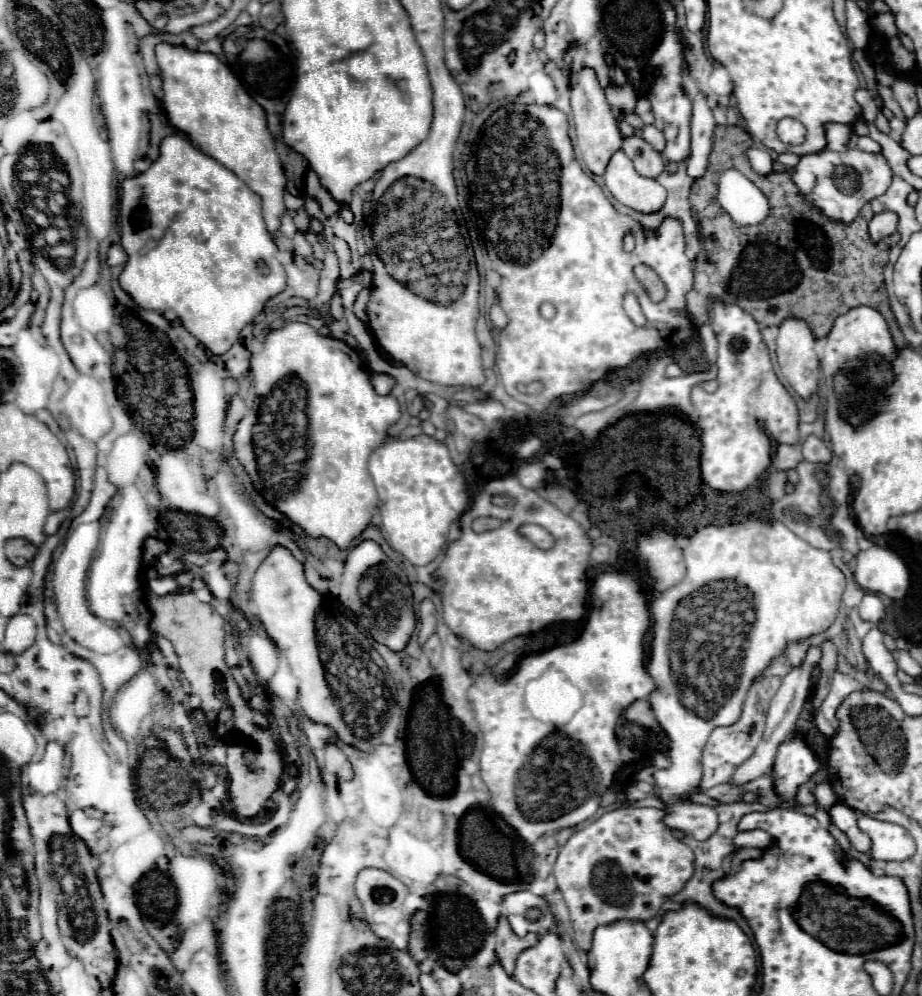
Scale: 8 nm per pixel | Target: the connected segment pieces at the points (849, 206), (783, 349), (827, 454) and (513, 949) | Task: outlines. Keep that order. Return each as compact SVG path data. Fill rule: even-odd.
M847 149L843 153L821 151L815 155L803 155L793 167L791 179L805 201L809 205L815 205L827 219L851 223L865 203L873 201L889 189L893 173L881 153L873 155L859 149Z
M785 319L777 337L777 363L783 379L801 399L809 399L819 383L815 337L803 319Z
M809 435L803 443L803 457L811 463L829 463L833 459L833 451L815 435Z
M505 917L499 919L499 925L495 929L495 939L497 939L497 961L501 963L501 967L505 969L507 975L513 975L513 969L515 969L515 961L519 957L521 951L533 947L539 937L535 933L529 933L525 937L517 937L511 929L509 929L509 923L505 921Z

